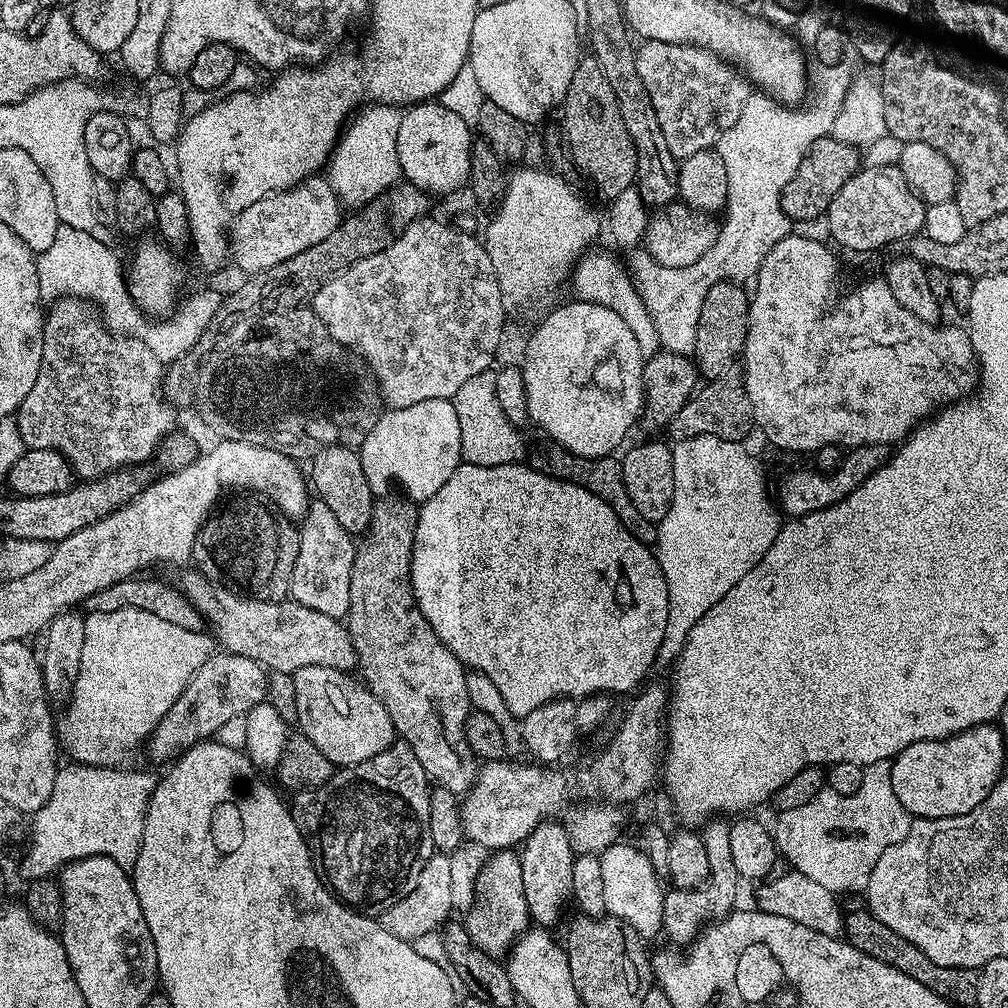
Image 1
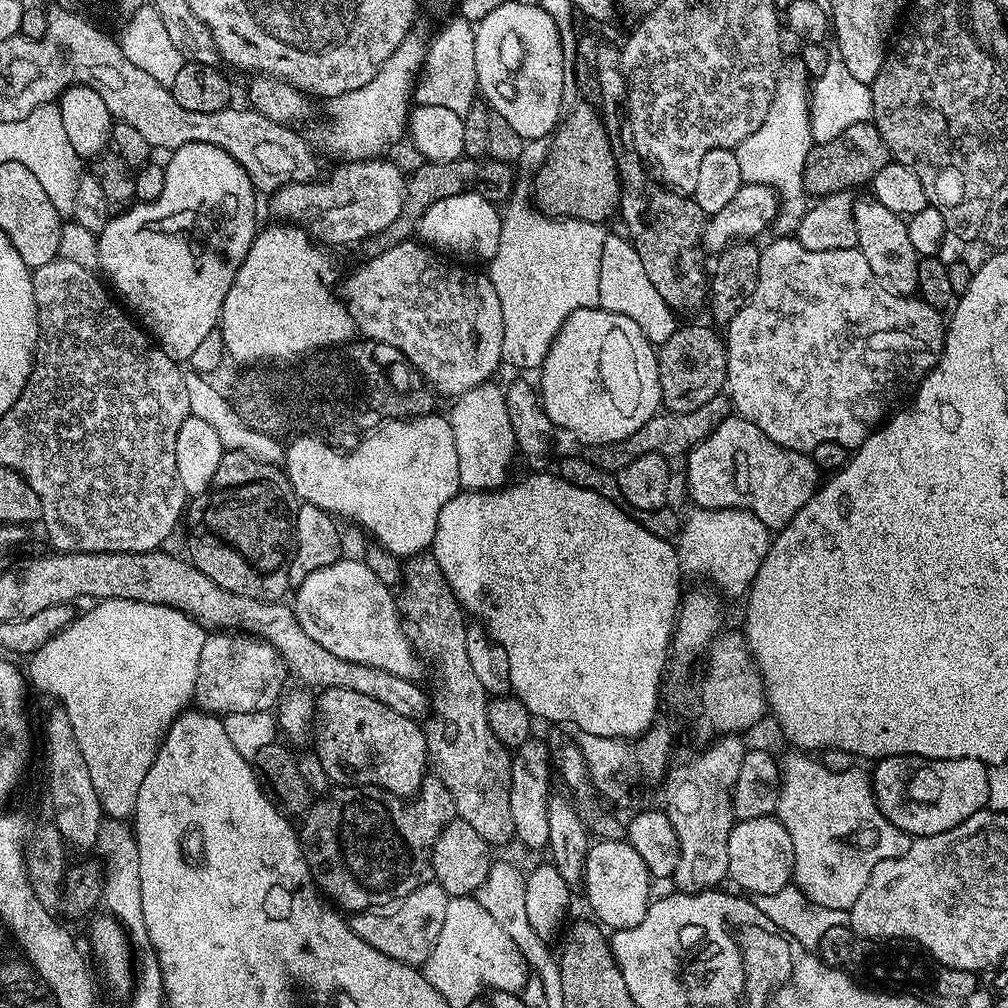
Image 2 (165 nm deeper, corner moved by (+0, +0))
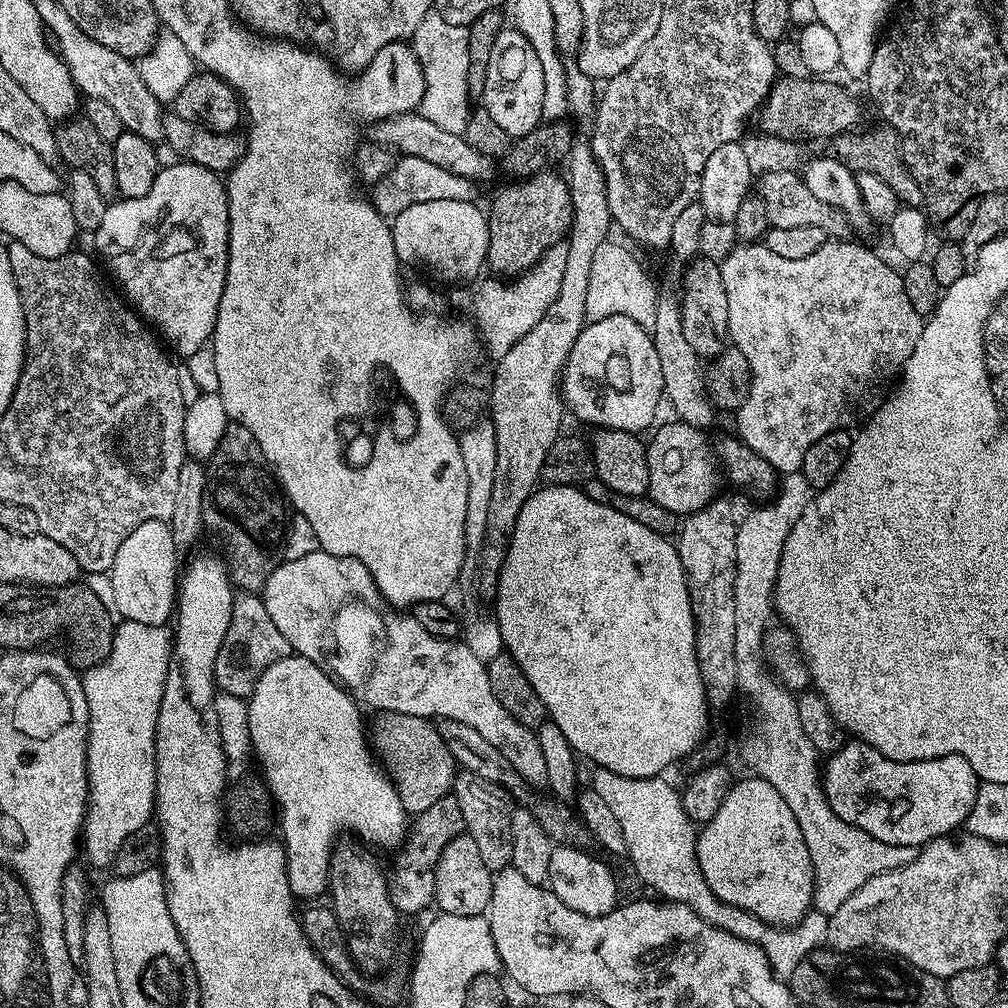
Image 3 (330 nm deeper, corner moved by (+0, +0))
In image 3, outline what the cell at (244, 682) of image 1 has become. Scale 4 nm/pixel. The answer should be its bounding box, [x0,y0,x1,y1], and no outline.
[214,591,290,698]

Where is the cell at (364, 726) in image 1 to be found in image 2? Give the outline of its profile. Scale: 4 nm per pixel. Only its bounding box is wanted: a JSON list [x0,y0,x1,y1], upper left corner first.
[314,688,429,798]

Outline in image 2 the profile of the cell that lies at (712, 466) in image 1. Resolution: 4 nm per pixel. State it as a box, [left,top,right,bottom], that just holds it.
[676,507,770,600]

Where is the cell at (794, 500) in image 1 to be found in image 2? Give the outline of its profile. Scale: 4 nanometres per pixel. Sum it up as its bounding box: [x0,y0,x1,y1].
[686,414,821,532]

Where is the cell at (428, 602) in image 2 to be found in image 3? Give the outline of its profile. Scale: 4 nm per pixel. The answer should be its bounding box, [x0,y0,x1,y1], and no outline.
[454,771,514,874]

